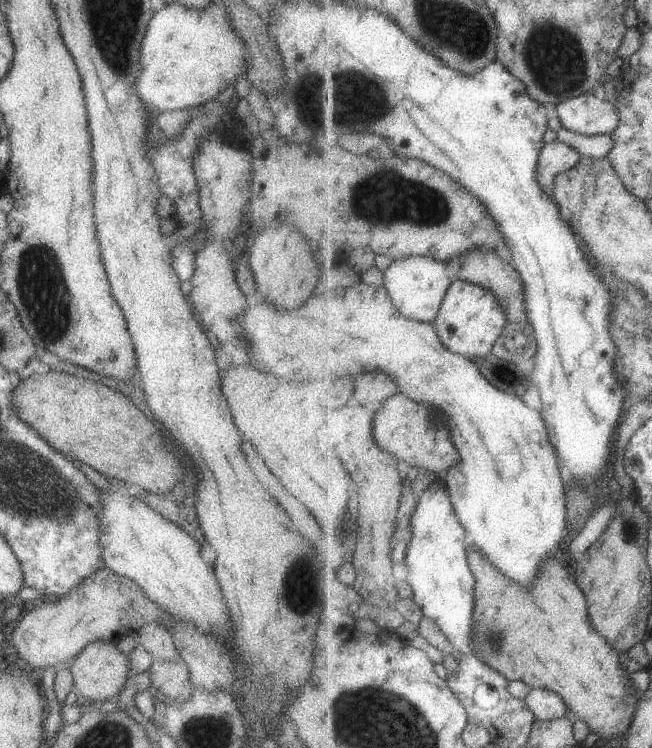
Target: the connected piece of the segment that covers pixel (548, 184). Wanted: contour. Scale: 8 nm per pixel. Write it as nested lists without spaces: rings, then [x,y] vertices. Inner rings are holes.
[[[554,140],[545,144],[539,154],[539,168],[537,168],[539,184],[545,188],[545,194],[555,198],[553,196],[555,177],[577,166],[583,157],[573,146],[564,142]]]

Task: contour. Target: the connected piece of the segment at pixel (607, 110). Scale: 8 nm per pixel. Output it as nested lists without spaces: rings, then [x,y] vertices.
[[[593,93],[565,100],[557,104],[553,113],[556,113],[563,127],[587,136],[609,134],[621,122],[613,103]]]

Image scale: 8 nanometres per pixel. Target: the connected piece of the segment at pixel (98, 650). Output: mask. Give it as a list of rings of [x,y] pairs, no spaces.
[[[94,640],[82,648],[71,660],[69,671],[72,674],[73,691],[85,698],[87,707],[110,701],[119,694],[119,690],[126,683],[130,676],[129,669],[126,653],[122,653],[114,644],[109,644],[109,642],[101,644]]]

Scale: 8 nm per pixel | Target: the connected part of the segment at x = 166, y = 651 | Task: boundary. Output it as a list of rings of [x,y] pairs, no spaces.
[[[143,623],[136,631],[141,648],[145,648],[145,652],[151,655],[153,661],[177,662],[180,659],[173,638],[166,628],[158,623]]]

